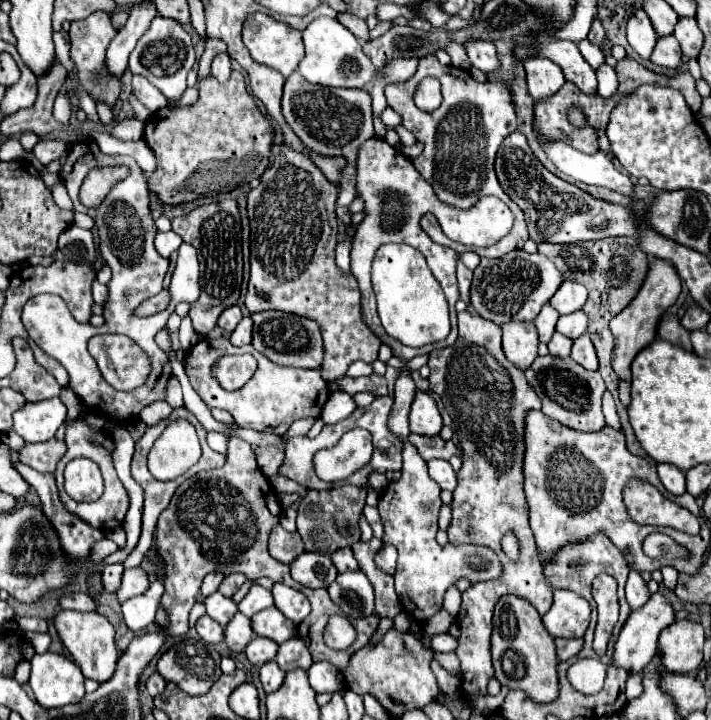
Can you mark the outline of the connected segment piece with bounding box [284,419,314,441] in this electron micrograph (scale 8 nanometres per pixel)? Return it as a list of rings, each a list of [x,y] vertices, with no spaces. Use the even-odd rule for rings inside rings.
[[[306,419],[306,421],[296,421],[288,431],[286,431],[286,435],[284,435],[284,439],[288,441],[288,439],[292,439],[292,437],[296,437],[296,435],[306,435],[308,433],[308,429],[312,427],[312,423],[314,423],[314,419]]]

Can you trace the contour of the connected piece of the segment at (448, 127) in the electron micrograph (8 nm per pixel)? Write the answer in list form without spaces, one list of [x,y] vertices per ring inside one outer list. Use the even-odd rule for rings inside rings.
[[[428,55],[420,59],[418,71],[412,79],[386,87],[386,99],[388,107],[392,107],[402,117],[402,125],[412,131],[418,141],[424,143],[422,155],[416,157],[412,163],[418,173],[434,187],[440,201],[458,209],[468,209],[482,195],[496,195],[498,199],[504,199],[504,203],[514,213],[514,225],[502,241],[494,243],[492,247],[472,251],[476,251],[480,257],[502,257],[514,249],[522,249],[528,239],[524,213],[514,201],[510,201],[510,197],[506,197],[494,173],[496,151],[500,143],[516,129],[516,113],[508,89],[492,81],[478,83],[472,79],[469,70],[444,67],[438,63],[436,55]],[[424,77],[436,77],[442,85],[444,101],[434,113],[424,113],[414,105],[414,93]]]

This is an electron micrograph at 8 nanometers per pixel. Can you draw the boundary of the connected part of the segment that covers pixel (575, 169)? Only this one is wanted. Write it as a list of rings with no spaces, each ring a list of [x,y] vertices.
[[[540,141],[540,147],[548,155],[548,159],[556,165],[556,169],[566,173],[568,177],[588,185],[604,185],[624,195],[632,193],[630,177],[616,171],[612,161],[602,151],[586,155],[564,141],[546,141],[546,143]]]

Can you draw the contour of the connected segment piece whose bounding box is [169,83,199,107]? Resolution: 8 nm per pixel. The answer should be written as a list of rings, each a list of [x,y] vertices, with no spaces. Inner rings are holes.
[[[198,83],[192,88],[187,88],[182,96],[182,99],[178,103],[169,103],[169,105],[174,105],[174,107],[185,107],[196,103],[198,100]]]

